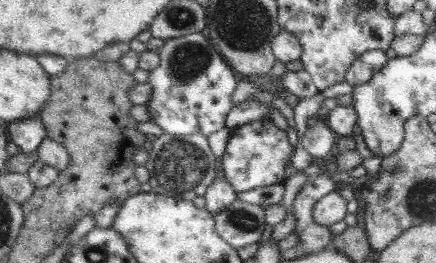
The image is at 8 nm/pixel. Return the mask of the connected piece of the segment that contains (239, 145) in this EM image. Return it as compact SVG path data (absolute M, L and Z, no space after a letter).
M272 120L253 121L238 127L229 136L225 153L222 155L222 169L225 181L236 193L247 192L266 185L285 182L285 166L291 163L295 146L291 146L287 134L277 128Z

